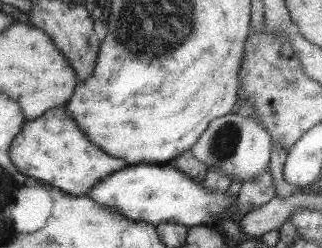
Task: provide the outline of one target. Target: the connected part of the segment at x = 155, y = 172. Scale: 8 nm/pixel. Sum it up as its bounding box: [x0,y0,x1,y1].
[86,164,237,227]

